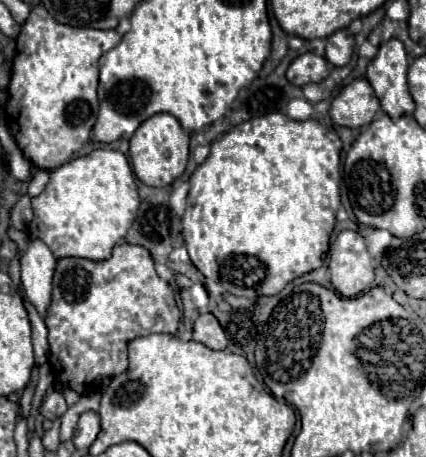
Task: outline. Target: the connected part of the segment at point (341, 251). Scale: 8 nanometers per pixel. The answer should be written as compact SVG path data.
M343 230L329 248L329 272L333 288L355 298L373 282L373 264L363 236L353 230Z

